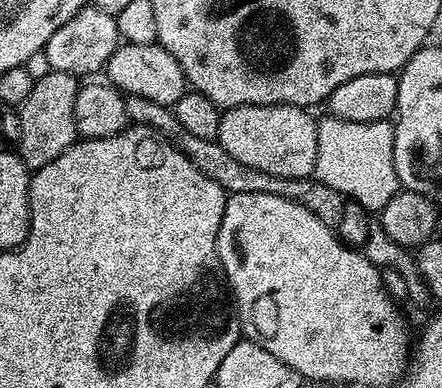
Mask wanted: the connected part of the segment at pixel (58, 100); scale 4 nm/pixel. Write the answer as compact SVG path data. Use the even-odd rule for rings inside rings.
M50 70L44 71L44 76L41 75L36 79L33 90L29 90L29 98L25 98L25 102L18 105L17 111L19 113L19 142L17 145L17 155L24 164L27 165L28 169L34 170L41 166L49 166L49 162L53 162L57 157L61 155L65 150L69 150L69 146L74 144L77 139L77 133L75 131L75 115L73 114L73 102L77 102L77 94L81 87L80 77L69 74L68 72L53 72Z

